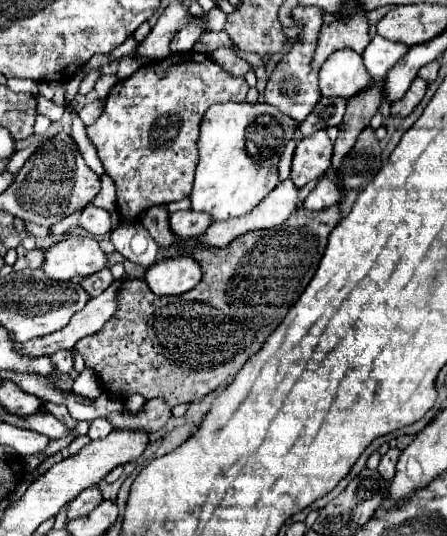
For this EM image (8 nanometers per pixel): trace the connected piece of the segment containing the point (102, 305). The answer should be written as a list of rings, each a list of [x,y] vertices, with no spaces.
[[[114,281],[106,293],[100,293],[98,297],[90,299],[86,303],[86,307],[82,311],[78,311],[70,323],[58,331],[54,331],[52,335],[46,337],[36,337],[24,343],[18,343],[18,349],[22,349],[22,353],[30,353],[34,357],[42,357],[42,355],[52,355],[60,349],[70,351],[74,347],[76,341],[80,341],[86,335],[96,333],[98,329],[104,327],[104,323],[114,315],[114,309],[118,307],[116,303],[116,295],[118,295],[118,287],[122,281]]]

